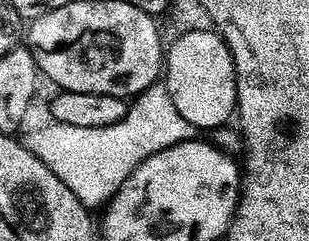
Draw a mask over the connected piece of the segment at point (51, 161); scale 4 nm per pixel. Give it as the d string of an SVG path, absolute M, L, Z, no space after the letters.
M165 85L152 86L137 96L125 117L116 125L108 125L104 129L76 129L76 125L51 122L49 126L43 131L36 132L34 140L29 141L28 147L89 209L102 206L105 208L118 192L125 188L126 182L142 166L145 159L164 149L172 149L181 143L191 142L196 135L196 128L188 125L188 121L180 117L176 105L172 105L170 91Z

